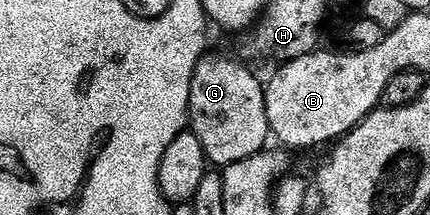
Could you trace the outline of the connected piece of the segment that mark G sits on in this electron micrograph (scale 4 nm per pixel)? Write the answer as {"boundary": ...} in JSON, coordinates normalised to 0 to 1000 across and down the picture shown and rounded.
{"boundary":[[[488,237],[470,260],[453,307],[453,344],[444,363],[440,423],[440,577],[444,605],[463,642],[477,702],[477,740],[488,767],[521,791],[547,753],[565,753],[619,702],[623,651],[630,651],[621,493],[616,488],[619,395],[586,335],[577,293],[558,274],[540,279],[533,260],[512,260],[509,247]]]}

